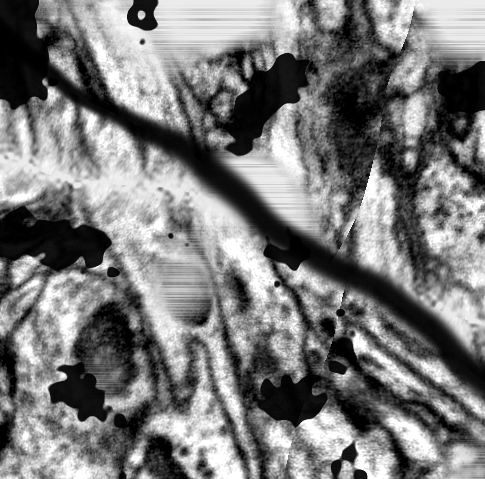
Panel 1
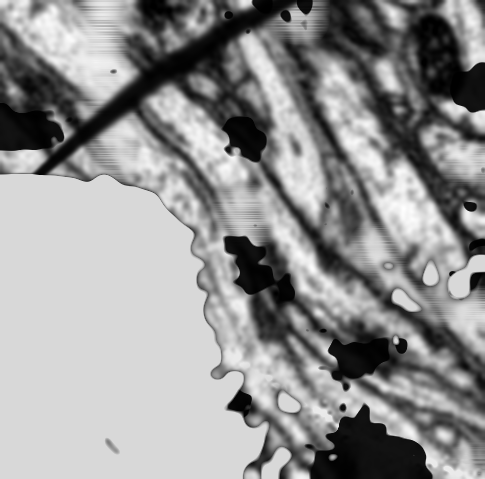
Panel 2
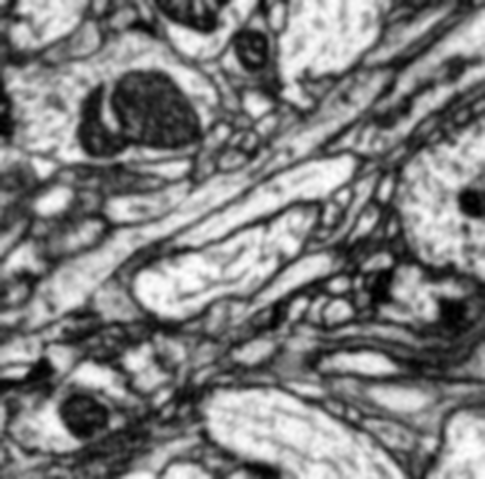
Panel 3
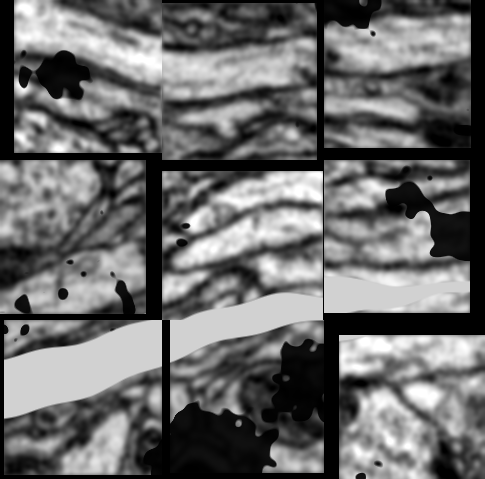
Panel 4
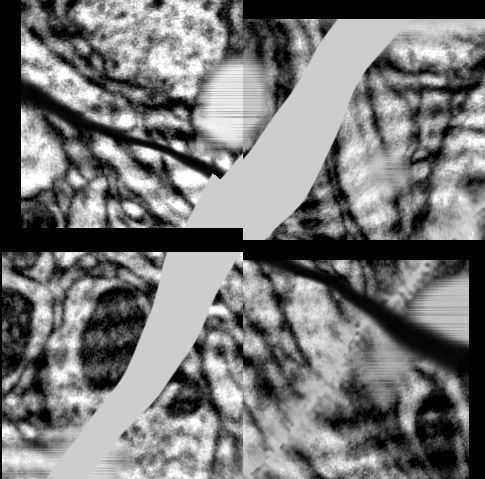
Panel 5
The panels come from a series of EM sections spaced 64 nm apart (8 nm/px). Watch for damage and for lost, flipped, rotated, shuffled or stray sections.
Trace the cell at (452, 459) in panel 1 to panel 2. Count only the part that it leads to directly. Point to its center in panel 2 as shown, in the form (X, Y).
(445, 435)

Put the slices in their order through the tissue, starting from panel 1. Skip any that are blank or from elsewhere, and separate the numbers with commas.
1, 2, 4, 5, 3

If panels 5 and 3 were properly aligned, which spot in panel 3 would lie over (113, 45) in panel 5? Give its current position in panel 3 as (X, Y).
(452, 155)

